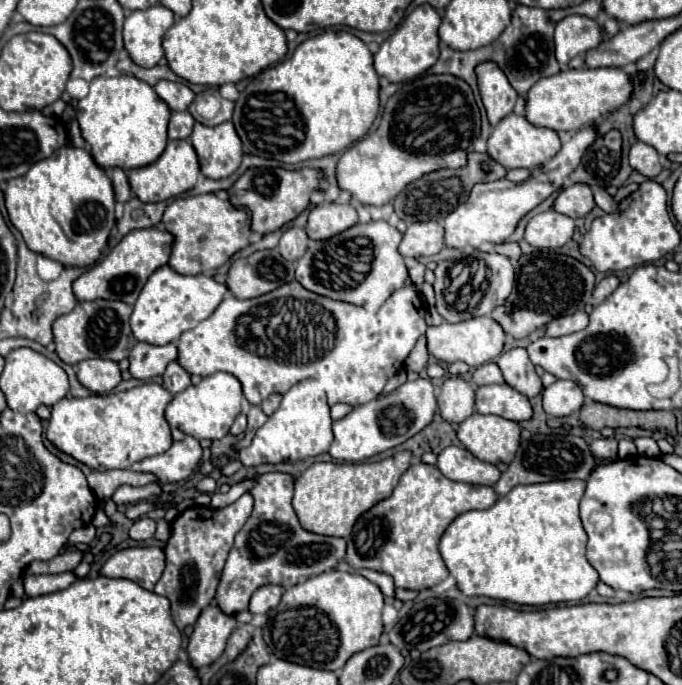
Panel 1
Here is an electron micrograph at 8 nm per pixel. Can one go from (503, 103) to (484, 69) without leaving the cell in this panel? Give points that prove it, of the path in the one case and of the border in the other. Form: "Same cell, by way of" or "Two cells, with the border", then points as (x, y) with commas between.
Same cell, by way of (492, 93)

